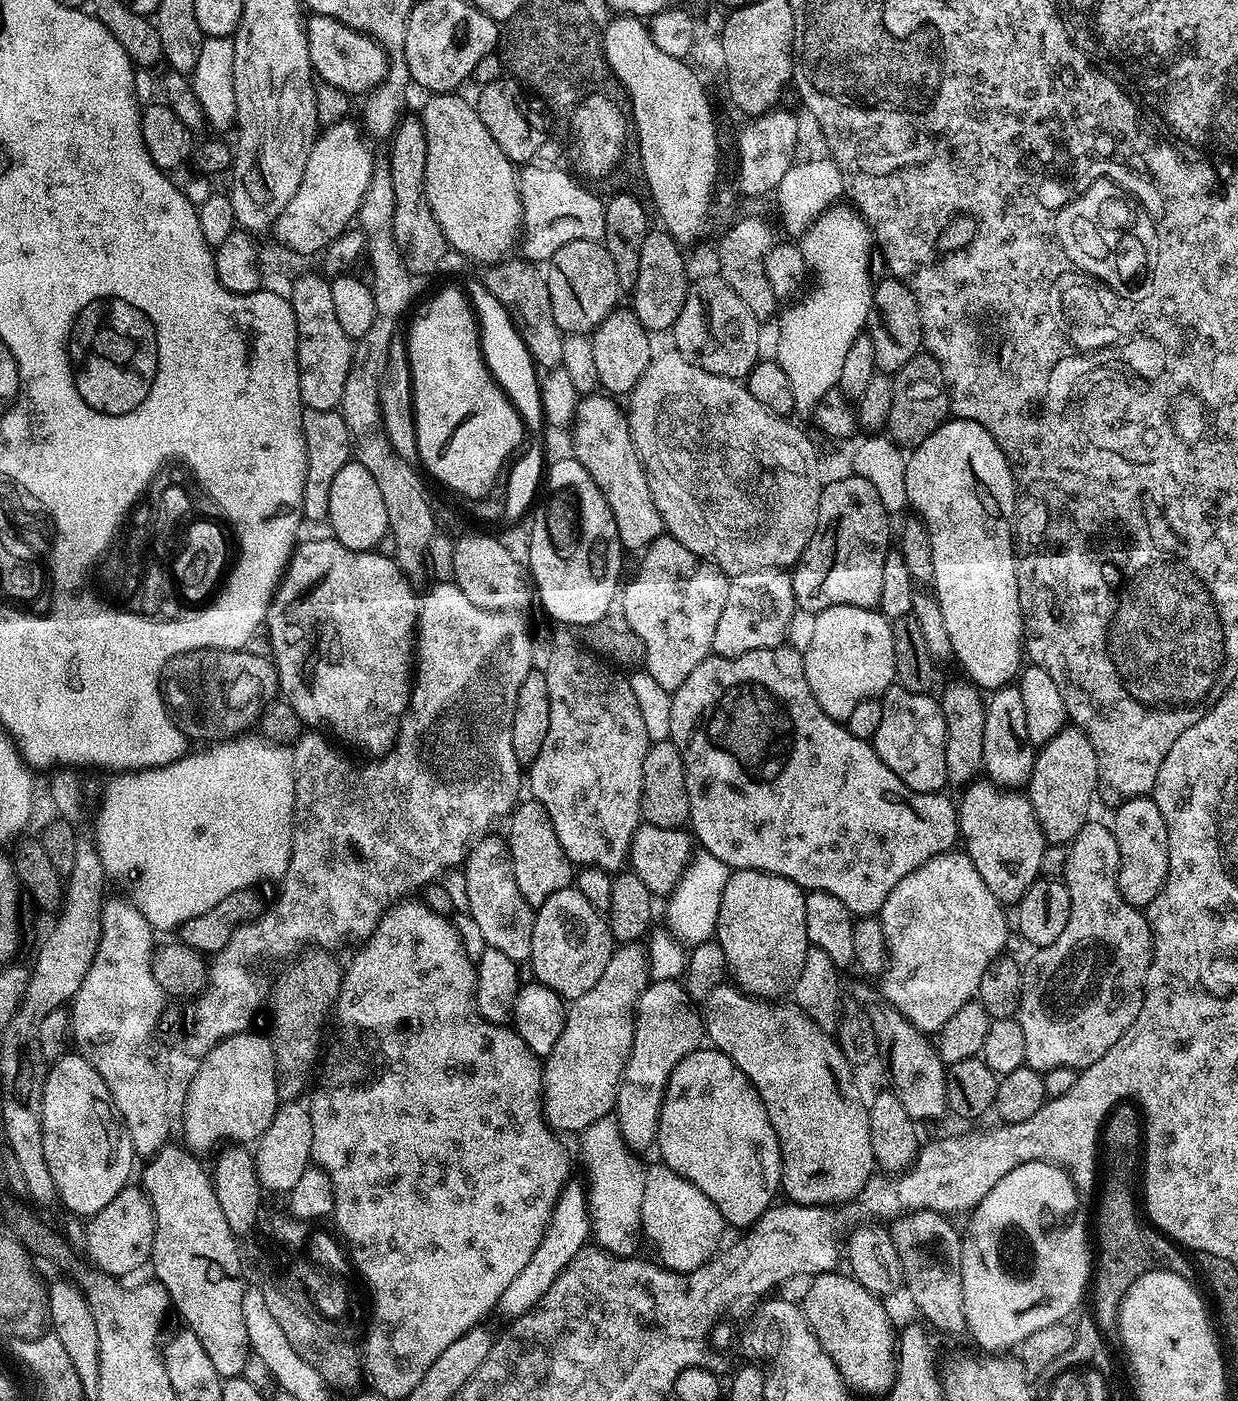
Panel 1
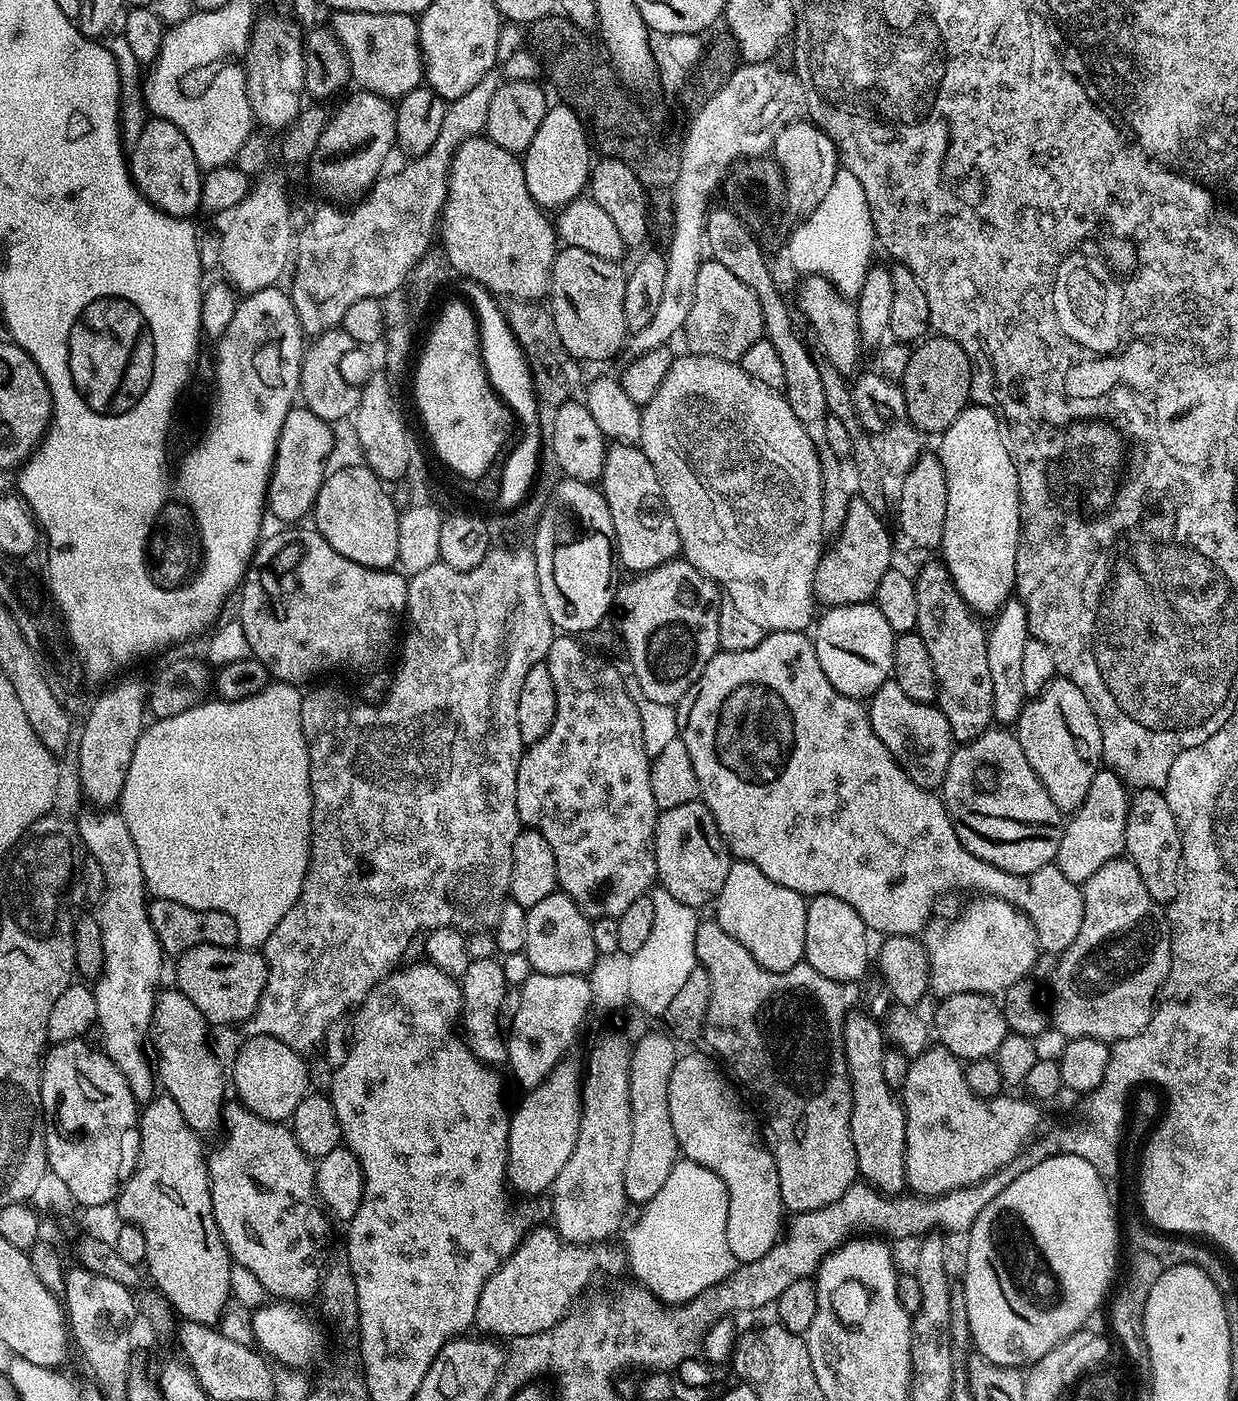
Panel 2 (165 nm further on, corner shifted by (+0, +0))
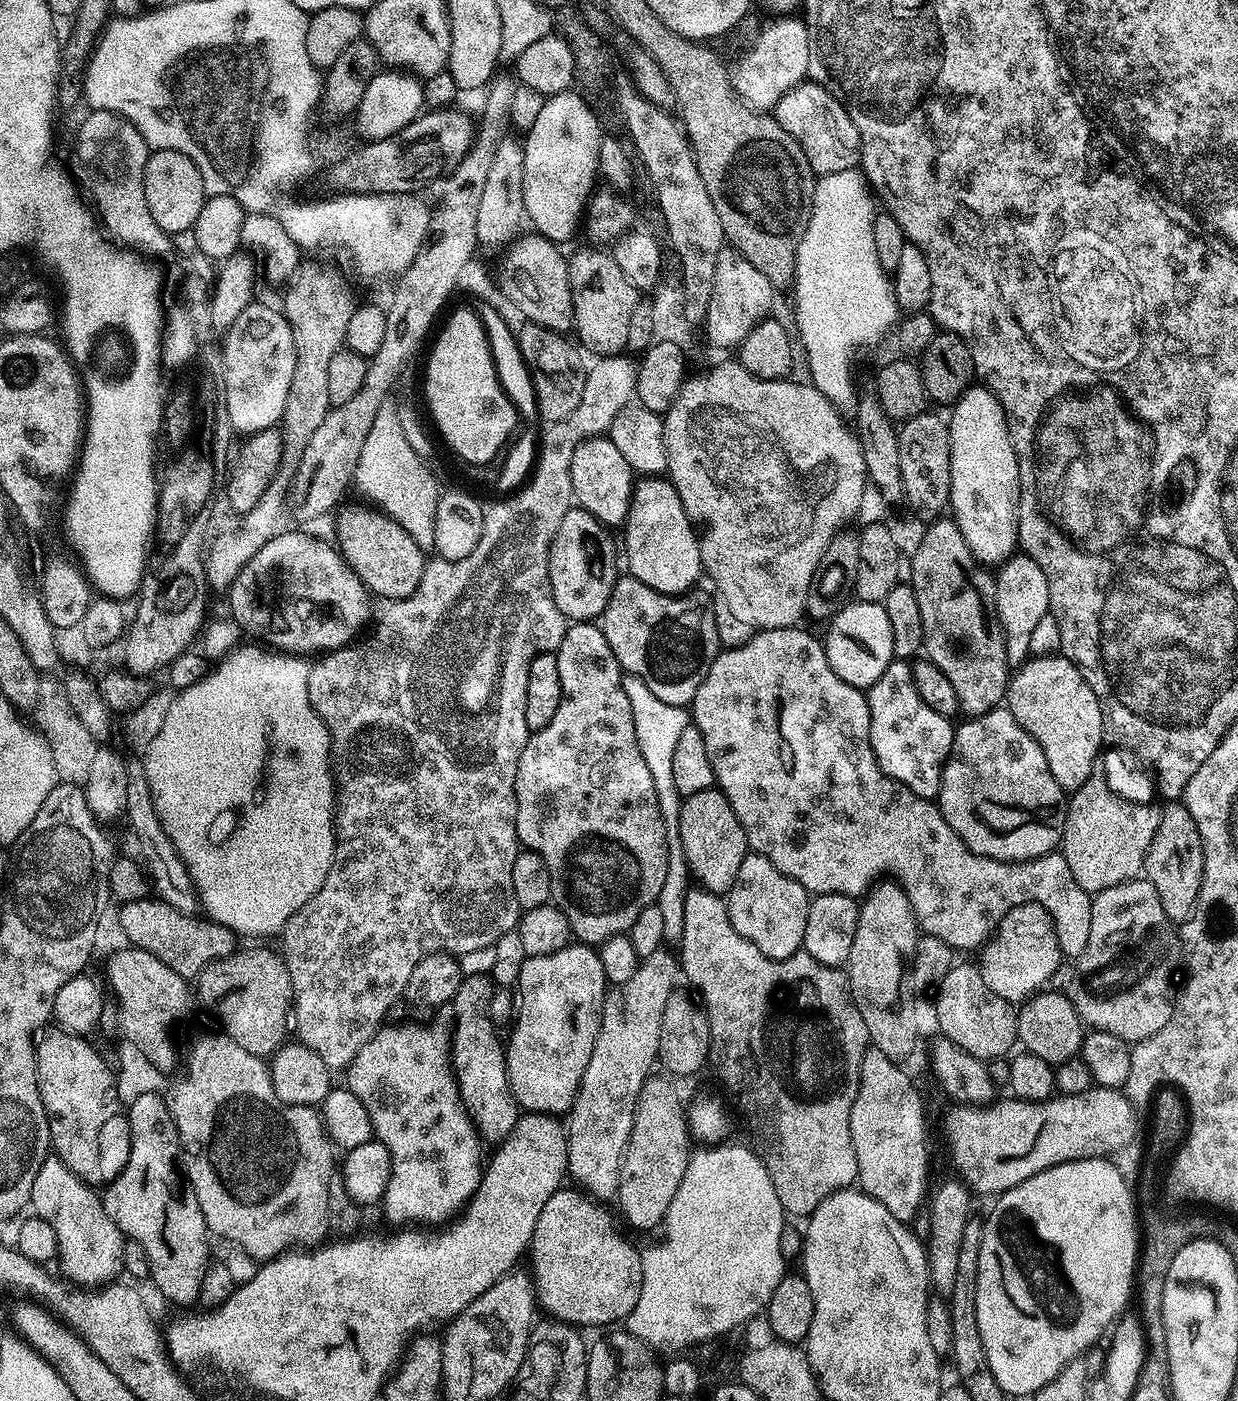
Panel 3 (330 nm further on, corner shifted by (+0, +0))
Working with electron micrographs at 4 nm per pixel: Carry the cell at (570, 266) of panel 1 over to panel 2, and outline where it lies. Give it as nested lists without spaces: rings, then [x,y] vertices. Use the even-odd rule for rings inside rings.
[[[564,246],[556,253],[547,299],[552,300],[550,311],[554,326],[558,326],[558,338],[575,360],[612,360],[625,351],[630,335],[624,309],[628,278],[620,267],[617,261],[598,258],[598,254],[581,248]]]

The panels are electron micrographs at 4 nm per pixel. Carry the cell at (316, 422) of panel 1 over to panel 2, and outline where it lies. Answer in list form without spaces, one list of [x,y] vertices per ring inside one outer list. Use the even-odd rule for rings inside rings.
[[[294,406],[282,422],[282,430],[272,463],[272,477],[268,483],[266,508],[284,522],[300,522],[312,511],[318,490],[329,471],[328,455],[332,452],[332,428],[327,420],[318,418],[309,408]]]

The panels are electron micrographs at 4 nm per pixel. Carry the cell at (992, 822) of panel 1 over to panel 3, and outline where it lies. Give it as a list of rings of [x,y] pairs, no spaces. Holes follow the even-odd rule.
[[[1004,706],[991,708],[989,712],[965,719],[965,721],[961,728],[959,725],[955,729],[952,737],[952,755],[944,763],[944,772],[940,776],[938,807],[941,814],[946,818],[948,825],[954,830],[954,834],[958,834],[958,838],[962,838],[964,845],[975,856],[989,856],[995,860],[1033,860],[1053,851],[1061,843],[1064,835],[1066,792],[1065,789],[1058,786],[1058,782],[1054,782],[1054,774],[1050,774],[1050,770],[1046,766],[1046,754],[1042,754],[1042,746],[1038,746],[1038,742],[1034,742],[1032,735],[1026,730],[1022,730],[1022,726],[1018,726],[1014,714],[1010,714],[1007,707]]]

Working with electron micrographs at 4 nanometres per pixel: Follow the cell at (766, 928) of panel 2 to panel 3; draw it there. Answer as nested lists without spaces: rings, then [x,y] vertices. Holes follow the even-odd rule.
[[[750,854],[742,866],[738,866],[738,878],[734,878],[734,887],[727,893],[726,903],[730,922],[742,938],[754,942],[766,958],[785,960],[803,949],[809,899],[808,891],[794,882],[794,878],[782,874],[774,862]]]

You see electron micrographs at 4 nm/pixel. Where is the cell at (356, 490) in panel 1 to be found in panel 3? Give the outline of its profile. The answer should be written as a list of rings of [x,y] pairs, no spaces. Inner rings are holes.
[[[348,512],[341,518],[339,553],[373,597],[385,596],[388,602],[405,600],[414,594],[414,590],[418,590],[418,582],[422,582],[425,549],[420,548],[418,542],[414,542],[414,538],[410,538],[410,534],[398,526],[398,522],[374,514]]]

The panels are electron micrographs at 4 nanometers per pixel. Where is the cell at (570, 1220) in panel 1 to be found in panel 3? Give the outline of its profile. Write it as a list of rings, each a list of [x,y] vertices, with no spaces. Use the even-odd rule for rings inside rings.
[[[663,948],[641,959],[633,977],[624,984],[613,987],[606,995],[603,1004],[603,1017],[600,1020],[598,1041],[595,1042],[594,1054],[590,1054],[590,1066],[586,1066],[586,1074],[582,1074],[580,1089],[572,1108],[566,1114],[566,1135],[568,1145],[567,1175],[572,1176],[583,1191],[595,1199],[604,1202],[607,1196],[620,1191],[620,1159],[630,1138],[630,1130],[634,1126],[634,1110],[638,1102],[638,1094],[642,1086],[653,1075],[660,1054],[662,1013],[667,999],[676,991],[680,978],[679,959],[669,949]]]

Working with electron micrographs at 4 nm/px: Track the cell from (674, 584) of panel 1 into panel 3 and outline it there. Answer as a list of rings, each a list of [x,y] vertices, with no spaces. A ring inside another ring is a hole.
[[[624,574],[617,579],[610,594],[610,602],[606,602],[604,607],[602,627],[606,642],[610,642],[610,650],[614,650],[614,658],[618,658],[621,669],[629,676],[642,678],[642,682],[646,682],[646,686],[650,686],[650,690],[654,690],[654,694],[658,694],[658,698],[662,698],[662,702],[667,704],[691,705],[694,694],[698,686],[702,686],[714,658],[722,651],[712,604],[707,594],[700,591],[667,596],[638,582],[631,574]]]

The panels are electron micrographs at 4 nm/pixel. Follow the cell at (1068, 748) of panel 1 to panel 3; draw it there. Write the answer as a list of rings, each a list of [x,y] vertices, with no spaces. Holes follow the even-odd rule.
[[[1063,654],[1029,658],[1011,673],[1006,693],[1010,714],[1042,746],[1046,766],[1054,774],[1054,782],[1065,790],[1074,790],[1097,771],[1098,757],[1106,737],[1104,715],[1094,690],[1082,674]]]

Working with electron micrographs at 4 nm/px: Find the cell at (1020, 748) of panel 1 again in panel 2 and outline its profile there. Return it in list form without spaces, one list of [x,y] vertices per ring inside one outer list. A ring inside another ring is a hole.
[[[1010,598],[995,613],[996,620],[987,629],[986,662],[990,666],[990,683],[994,686],[994,706],[992,719],[1001,725],[1011,725],[1024,709],[1026,697],[1022,686],[1022,653],[1026,650],[1026,642],[1030,639],[1028,631],[1028,615],[1026,606],[1019,598]]]

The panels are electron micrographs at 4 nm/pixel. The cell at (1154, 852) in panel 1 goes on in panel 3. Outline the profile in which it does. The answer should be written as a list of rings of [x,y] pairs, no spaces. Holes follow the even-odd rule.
[[[1168,802],[1163,805],[1154,842],[1150,842],[1150,850],[1144,859],[1143,875],[1154,886],[1154,890],[1158,890],[1158,902],[1162,902],[1162,910],[1166,910],[1173,925],[1183,924],[1196,911],[1196,899],[1204,877],[1204,847],[1198,834],[1198,826],[1194,826],[1194,818],[1190,818],[1190,810],[1186,810],[1182,802]]]

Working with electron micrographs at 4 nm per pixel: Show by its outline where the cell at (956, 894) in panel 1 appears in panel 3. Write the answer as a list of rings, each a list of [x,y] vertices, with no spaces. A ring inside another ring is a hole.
[[[1023,904],[1010,910],[1010,914],[1002,918],[992,939],[983,945],[980,954],[978,967],[982,978],[986,978],[986,986],[990,986],[990,990],[994,990],[998,998],[1006,998],[1013,1006],[1041,991],[1047,985],[1044,983],[1055,974],[1060,960],[1062,961],[1052,916],[1037,904]]]

